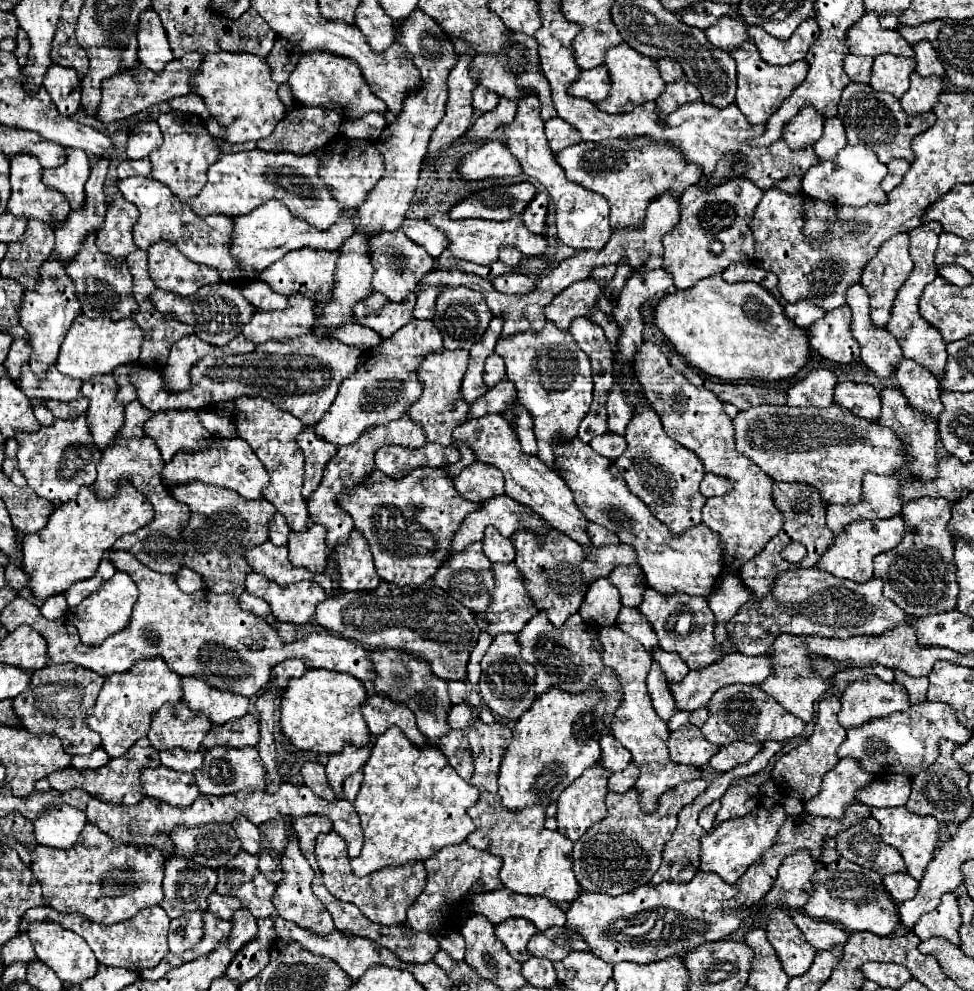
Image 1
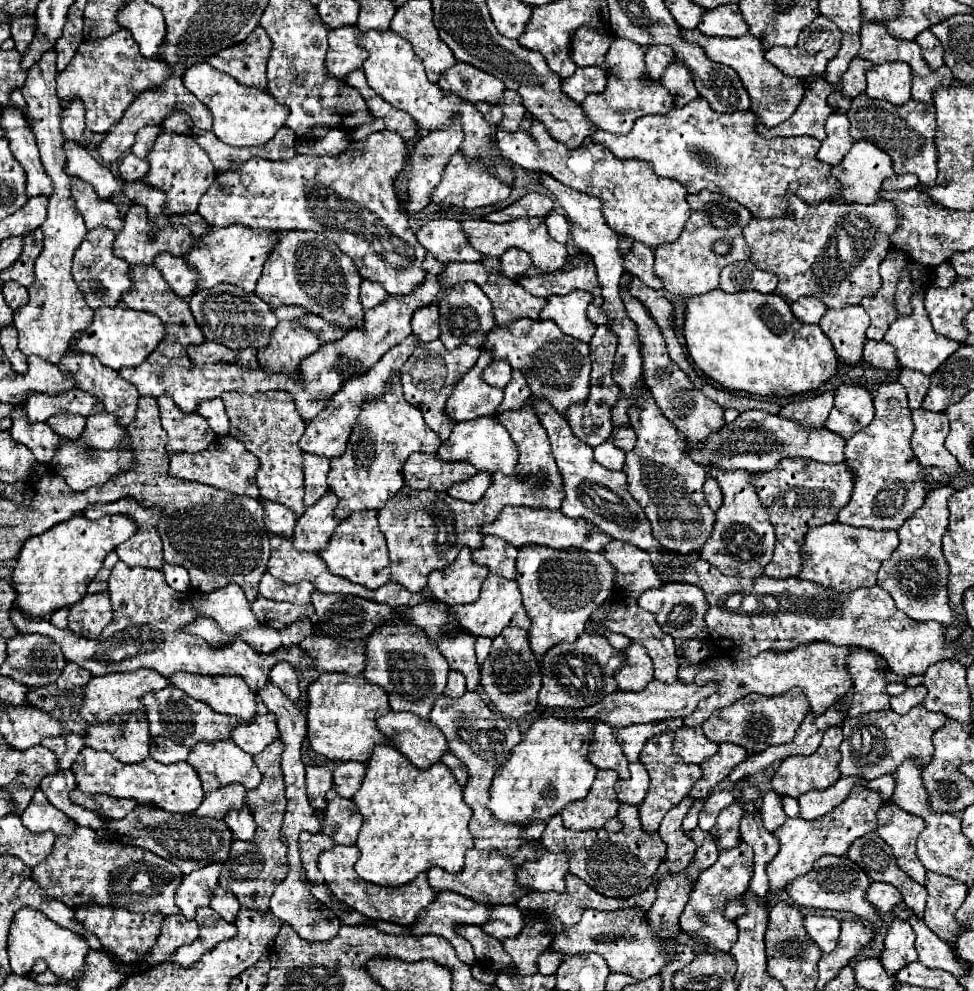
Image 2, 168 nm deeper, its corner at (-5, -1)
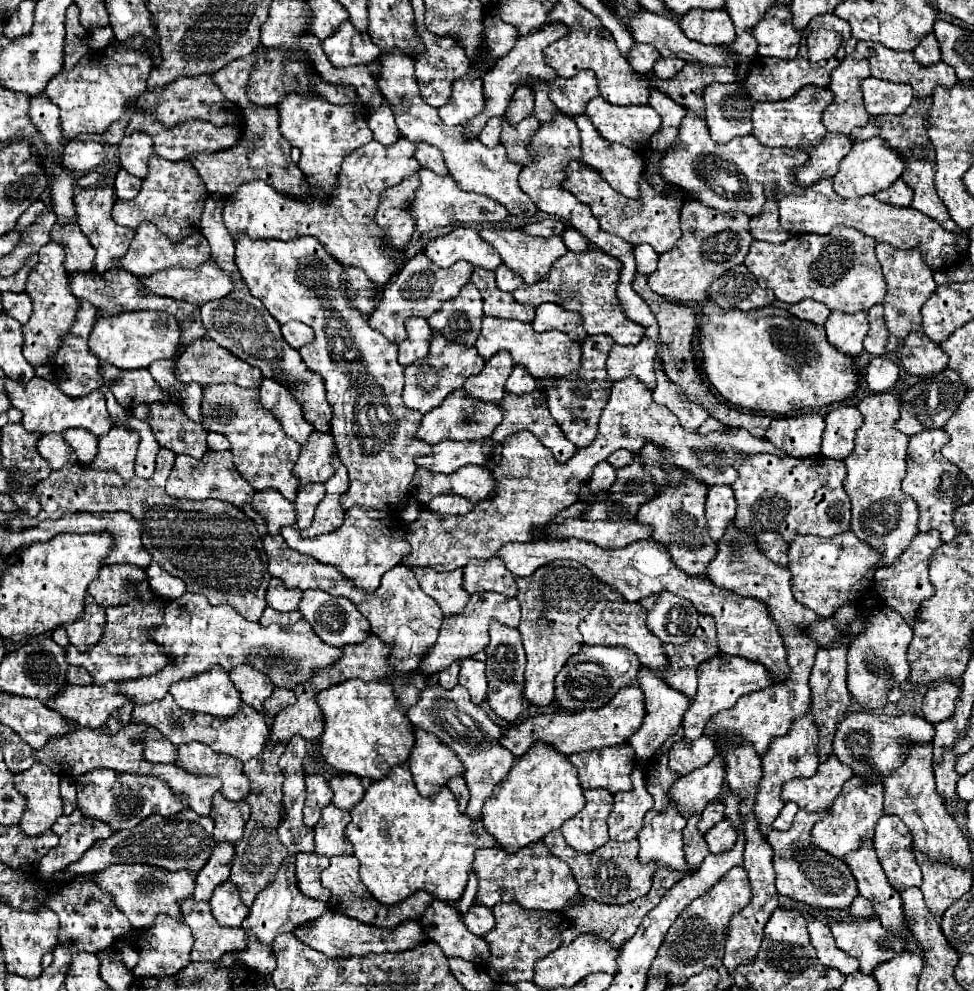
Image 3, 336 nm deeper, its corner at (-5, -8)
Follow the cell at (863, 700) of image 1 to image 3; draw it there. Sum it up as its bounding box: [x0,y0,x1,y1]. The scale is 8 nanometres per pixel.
[847,607,913,709]

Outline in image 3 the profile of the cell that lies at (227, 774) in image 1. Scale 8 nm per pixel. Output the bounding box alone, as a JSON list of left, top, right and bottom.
[175,743,249,801]

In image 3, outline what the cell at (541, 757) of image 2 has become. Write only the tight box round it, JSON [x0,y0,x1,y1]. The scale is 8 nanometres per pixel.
[483,743,585,853]

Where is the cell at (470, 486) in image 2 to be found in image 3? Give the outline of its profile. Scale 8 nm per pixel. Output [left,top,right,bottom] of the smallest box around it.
[427,495,475,515]

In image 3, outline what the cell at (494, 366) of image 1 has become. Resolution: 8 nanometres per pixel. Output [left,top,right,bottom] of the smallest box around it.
[465,351,513,403]

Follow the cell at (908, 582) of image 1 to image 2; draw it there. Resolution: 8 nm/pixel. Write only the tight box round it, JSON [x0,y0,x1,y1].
[877,486,957,626]

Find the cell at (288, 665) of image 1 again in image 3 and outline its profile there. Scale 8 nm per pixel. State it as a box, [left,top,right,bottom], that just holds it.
[263,689,295,717]

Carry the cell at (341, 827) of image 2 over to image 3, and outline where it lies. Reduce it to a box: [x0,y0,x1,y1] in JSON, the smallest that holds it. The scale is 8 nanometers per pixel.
[315,805,353,857]

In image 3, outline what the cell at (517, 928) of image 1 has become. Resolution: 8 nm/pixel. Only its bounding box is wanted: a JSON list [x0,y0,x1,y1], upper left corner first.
[461,905,495,935]

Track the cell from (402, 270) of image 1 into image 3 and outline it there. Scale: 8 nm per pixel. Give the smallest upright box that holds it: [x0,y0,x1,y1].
[223,139,421,283]

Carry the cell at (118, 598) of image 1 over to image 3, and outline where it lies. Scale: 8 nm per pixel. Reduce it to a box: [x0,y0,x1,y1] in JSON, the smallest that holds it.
[65,605,105,651]

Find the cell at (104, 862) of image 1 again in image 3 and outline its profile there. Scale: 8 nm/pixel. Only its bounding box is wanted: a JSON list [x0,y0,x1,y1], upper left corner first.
[93,865,195,927]

